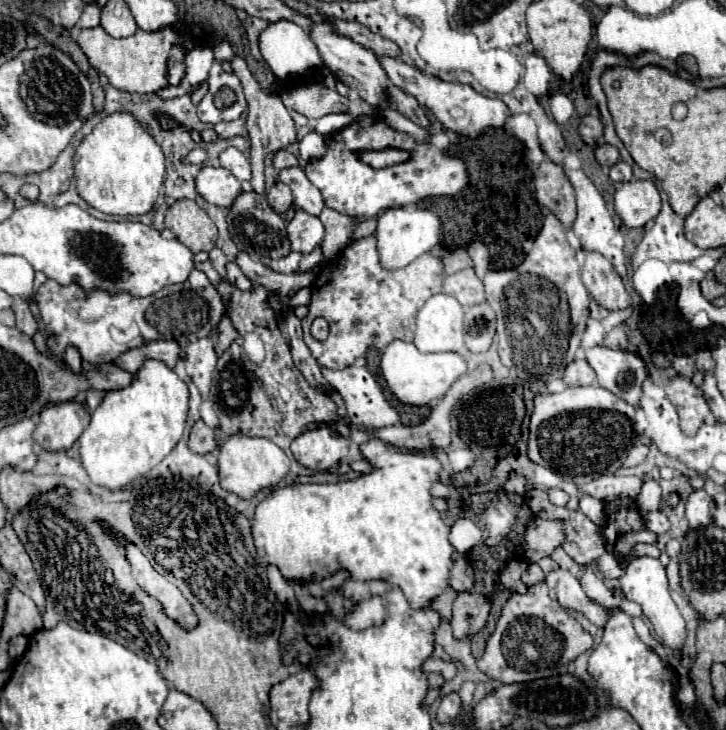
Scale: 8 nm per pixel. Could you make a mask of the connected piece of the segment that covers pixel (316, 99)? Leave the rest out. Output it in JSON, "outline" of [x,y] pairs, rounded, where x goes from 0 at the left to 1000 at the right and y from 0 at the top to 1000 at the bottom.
{"outline":[[[441,115],[405,121],[399,126],[391,126],[386,134],[397,151],[408,151],[431,164],[468,153],[474,142],[474,134],[466,126],[444,121]]]}

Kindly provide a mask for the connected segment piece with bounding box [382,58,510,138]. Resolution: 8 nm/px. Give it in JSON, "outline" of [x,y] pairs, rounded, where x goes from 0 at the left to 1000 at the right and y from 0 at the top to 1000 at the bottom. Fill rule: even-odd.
{"outline":[[[526,79],[526,93],[529,93],[532,104],[543,112],[543,118],[567,129],[579,142],[584,142],[587,148],[592,148],[598,153],[598,159],[612,170],[612,175],[625,178],[628,184],[656,189],[667,175],[675,175],[675,173],[691,175],[697,170],[697,164],[702,162],[700,145],[689,134],[675,134],[675,132],[658,129],[650,118],[590,104],[570,90],[545,85],[543,79]]]}

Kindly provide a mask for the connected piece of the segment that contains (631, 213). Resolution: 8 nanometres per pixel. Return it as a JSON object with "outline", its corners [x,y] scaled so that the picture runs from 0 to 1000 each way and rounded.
{"outline":[[[868,247],[846,263],[846,288],[865,312],[884,312],[909,290],[909,266],[898,247]]]}

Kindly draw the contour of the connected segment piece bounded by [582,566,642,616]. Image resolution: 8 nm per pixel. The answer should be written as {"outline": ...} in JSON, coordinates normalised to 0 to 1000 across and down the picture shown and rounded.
{"outline":[[[813,775],[804,781],[802,803],[804,803],[807,814],[810,814],[818,825],[829,827],[829,830],[837,833],[837,836],[857,836],[857,838],[862,838],[865,844],[884,844],[884,833],[882,833],[876,825],[871,825],[871,822],[848,814],[846,808],[840,808],[826,792],[821,792],[821,786],[818,786],[818,781],[815,781]]]}

